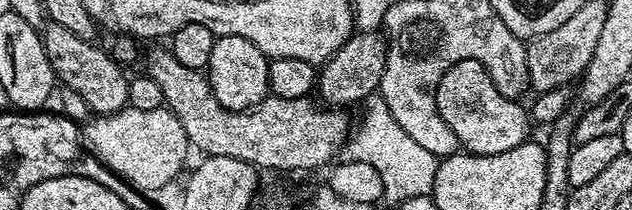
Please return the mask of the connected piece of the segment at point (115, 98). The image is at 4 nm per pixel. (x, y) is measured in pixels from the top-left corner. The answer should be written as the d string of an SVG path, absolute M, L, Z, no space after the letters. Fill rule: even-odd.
M50 22L44 24L41 29L41 36L43 38L43 46L45 47L45 55L49 59L49 63L53 67L56 78L60 82L63 81L88 105L92 110L92 114L98 115L100 113L116 113L122 109L128 108L127 96L129 95L129 77L128 74L123 74L124 66L116 61L111 56L106 48L98 49L98 44L95 41L86 41L80 36L75 35L73 31L63 27L60 23Z

